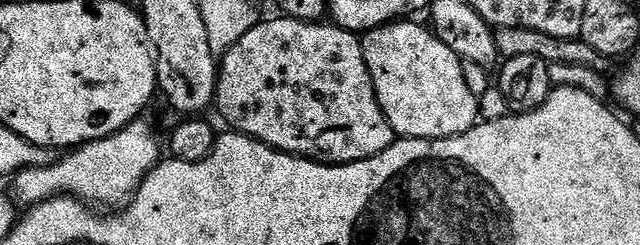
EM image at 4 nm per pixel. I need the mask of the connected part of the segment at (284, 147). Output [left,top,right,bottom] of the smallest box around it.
[215,18,397,164]

